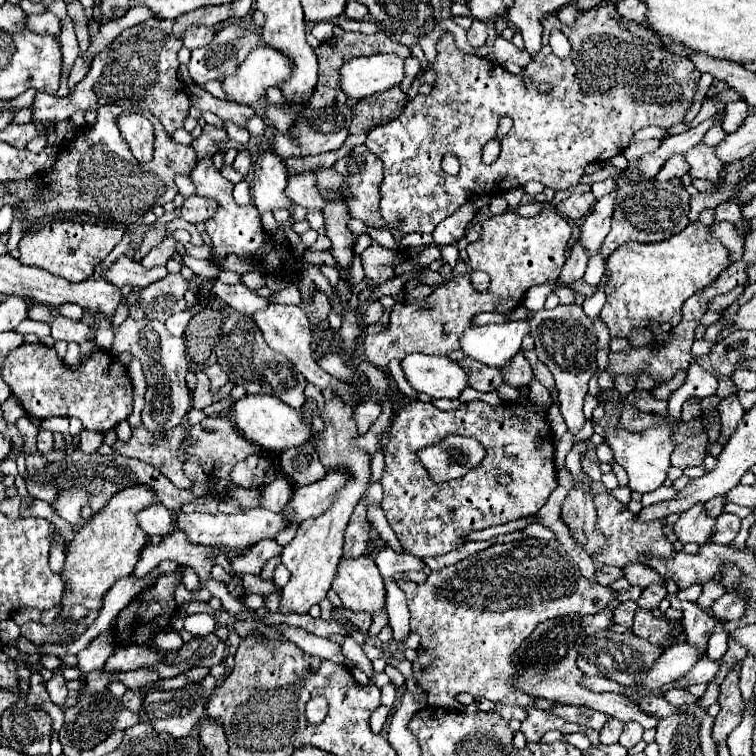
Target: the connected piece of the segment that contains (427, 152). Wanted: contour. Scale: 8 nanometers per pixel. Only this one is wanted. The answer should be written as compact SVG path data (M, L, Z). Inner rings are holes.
M602 2L602 6L592 8L590 12L582 12L574 26L558 24L556 14L546 16L546 22L542 22L542 52L538 54L538 60L532 58L532 62L522 70L522 76L528 76L532 80L532 86L522 84L520 76L508 74L492 60L480 56L464 56L456 48L452 34L442 34L438 42L438 56L434 62L434 90L428 96L418 94L412 102L406 104L406 110L402 110L396 120L374 128L364 142L370 152L374 152L384 162L384 180L380 184L380 214L384 216L384 220L392 228L398 228L402 234L430 234L444 218L454 214L464 202L474 200L476 196L504 194L506 190L522 186L528 180L536 180L544 186L550 186L552 190L566 190L578 184L580 172L586 164L608 162L616 154L622 154L636 130L644 126L670 128L684 122L684 116L692 106L692 98L698 90L700 72L688 58L634 36L616 20L616 16L616 4L612 2ZM552 30L564 32L564 36L572 44L572 54L566 60L560 60L552 54L552 48L548 44ZM540 82L550 84L550 90L540 94ZM504 114L510 116L516 124L502 138L502 152L498 160L486 166L482 162L482 148L490 138L496 136L498 118ZM448 152L460 158L460 172L456 176L448 176L440 168L440 160Z

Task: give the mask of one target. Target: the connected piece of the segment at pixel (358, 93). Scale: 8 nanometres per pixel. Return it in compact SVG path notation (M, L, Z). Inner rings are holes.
M374 54L346 62L340 72L342 90L352 98L380 94L404 80L404 58L398 54Z

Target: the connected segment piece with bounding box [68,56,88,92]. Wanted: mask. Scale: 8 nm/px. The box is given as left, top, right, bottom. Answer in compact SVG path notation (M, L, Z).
M78 56L78 60L76 60L76 64L74 64L74 68L72 68L72 72L70 72L70 76L68 76L68 88L70 88L70 92L72 92L72 88L86 76L86 62Z

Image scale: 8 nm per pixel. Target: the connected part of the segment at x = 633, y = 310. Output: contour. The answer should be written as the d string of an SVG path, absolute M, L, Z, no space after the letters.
M692 222L680 234L672 236L670 240L662 240L658 244L624 244L622 248L610 254L606 264L610 270L610 278L606 282L608 298L600 312L600 318L610 328L610 336L628 338L632 328L646 326L646 322L670 322L672 326L676 326L682 316L680 314L682 304L698 290L704 290L706 286L714 284L720 272L732 264L732 258L730 250L710 234L708 226L704 226L702 222Z

